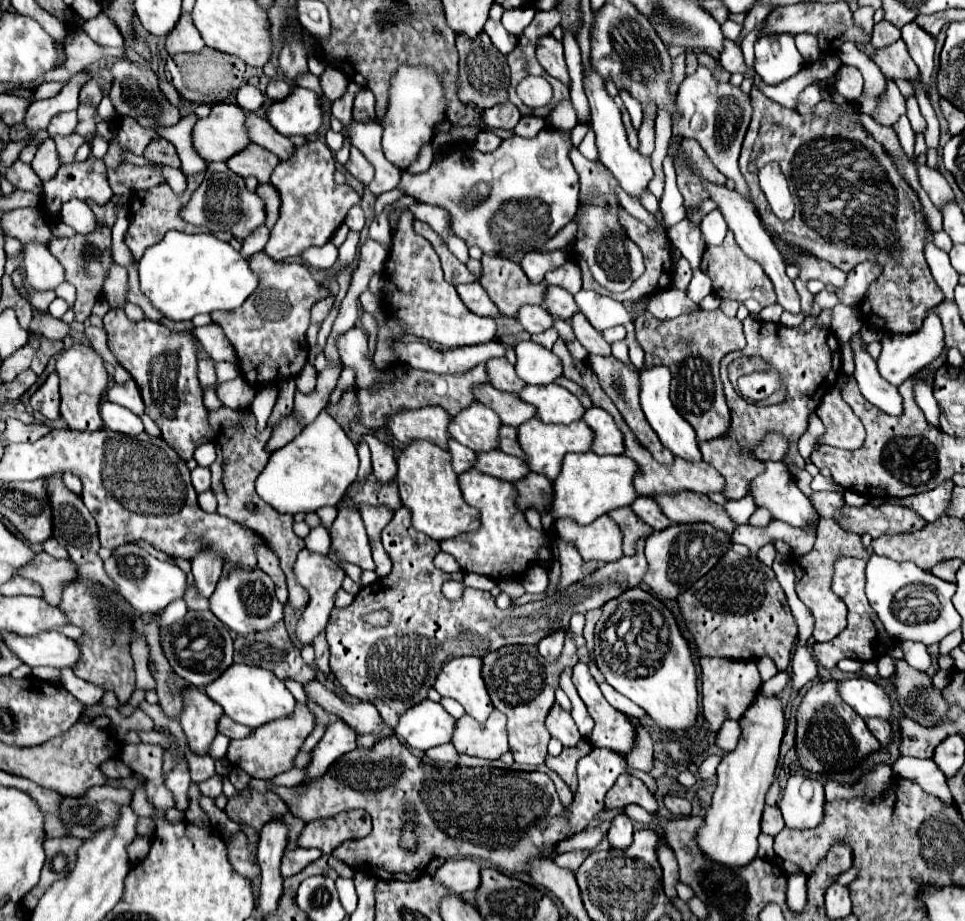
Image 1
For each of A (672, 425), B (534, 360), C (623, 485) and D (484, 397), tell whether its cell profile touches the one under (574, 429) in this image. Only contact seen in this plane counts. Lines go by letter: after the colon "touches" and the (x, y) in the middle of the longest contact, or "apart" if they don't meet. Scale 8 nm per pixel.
A: apart
B: apart
C: touches (562, 460)
D: touches (524, 421)

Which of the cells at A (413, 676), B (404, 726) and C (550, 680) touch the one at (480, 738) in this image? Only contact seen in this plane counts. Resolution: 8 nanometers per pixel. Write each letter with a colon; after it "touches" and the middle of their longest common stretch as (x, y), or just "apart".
A: apart
B: touches (452, 730)
C: touches (506, 726)

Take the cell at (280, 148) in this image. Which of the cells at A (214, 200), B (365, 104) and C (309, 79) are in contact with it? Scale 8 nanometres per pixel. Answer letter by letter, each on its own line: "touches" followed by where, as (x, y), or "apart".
A: apart
B: apart
C: apart

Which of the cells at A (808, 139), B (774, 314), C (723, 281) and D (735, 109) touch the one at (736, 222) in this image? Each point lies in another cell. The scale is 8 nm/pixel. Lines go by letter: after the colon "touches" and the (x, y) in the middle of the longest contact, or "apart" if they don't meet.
A: touches (758, 214)
B: touches (780, 305)
C: touches (756, 262)
D: touches (741, 194)

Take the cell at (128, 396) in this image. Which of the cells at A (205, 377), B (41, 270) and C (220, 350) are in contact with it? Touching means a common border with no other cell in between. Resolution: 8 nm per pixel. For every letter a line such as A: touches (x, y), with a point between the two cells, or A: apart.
A: apart
B: apart
C: apart

